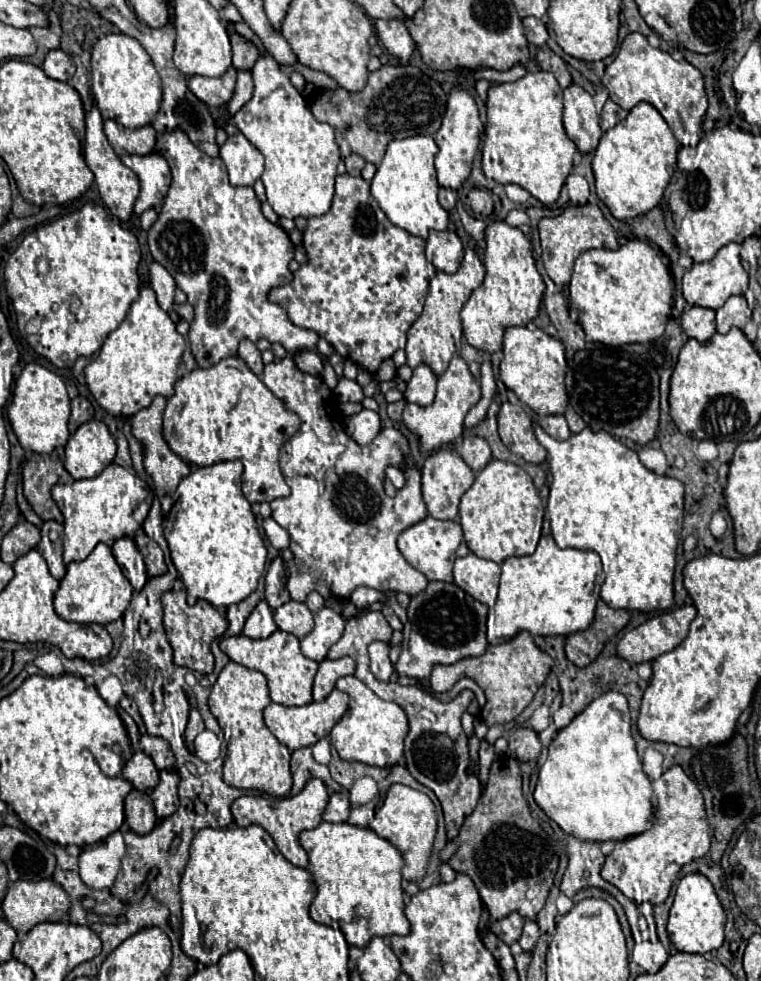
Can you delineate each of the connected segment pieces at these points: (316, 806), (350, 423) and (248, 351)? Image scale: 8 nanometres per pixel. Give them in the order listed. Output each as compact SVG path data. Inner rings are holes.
M311 778L305 788L297 794L297 796L289 796L285 800L279 800L279 806L277 802L273 802L271 798L261 798L261 796L241 796L233 802L231 806L231 812L233 812L233 818L239 826L249 826L249 824L257 824L261 828L265 828L273 842L277 844L277 848L281 850L281 854L295 866L301 866L301 868L307 868L309 860L307 860L307 852L303 850L303 846L299 844L299 834L303 830L311 830L315 826L321 824L321 816L323 816L323 810L327 806L327 800L329 800L329 794L327 794L327 786L319 780L319 778Z
M361 410L359 414L347 418L345 422L345 432L359 444L359 446L367 446L373 442L373 438L379 434L381 430L381 420L379 414L375 410Z
M243 340L239 344L239 358L243 358L247 362L247 366L257 374L261 376L263 374L263 362L261 362L261 352L257 350L255 342L251 340Z

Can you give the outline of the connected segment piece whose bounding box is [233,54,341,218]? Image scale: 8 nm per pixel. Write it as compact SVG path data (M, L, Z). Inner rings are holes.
M271 54L259 58L251 74L255 82L253 96L233 116L233 124L265 156L265 174L261 180L267 190L267 202L277 216L285 218L327 214L333 198L335 170L341 160L335 130L315 120L305 98L293 88L289 76L279 70Z

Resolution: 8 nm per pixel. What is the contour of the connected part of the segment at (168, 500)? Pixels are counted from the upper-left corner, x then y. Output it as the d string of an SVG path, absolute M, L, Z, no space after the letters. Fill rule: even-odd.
M157 396L153 400L153 404L145 410L139 410L133 418L131 418L131 432L133 436L137 438L137 442L143 446L143 466L145 466L145 472L151 476L153 480L153 486L155 486L155 494L161 502L161 508L163 508L163 514L169 514L171 506L173 506L173 494L177 490L177 484L191 472L189 470L189 464L177 456L175 452L169 450L167 442L163 440L163 434L161 434L161 418L163 418L163 408L165 408L165 398L163 396Z

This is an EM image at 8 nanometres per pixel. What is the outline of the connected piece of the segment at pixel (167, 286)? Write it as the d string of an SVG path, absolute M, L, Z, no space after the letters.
M153 262L151 268L149 268L149 282L157 294L157 300L159 300L159 306L163 310L171 310L173 308L173 294L175 294L175 280L171 278L171 274L159 264L159 262Z

